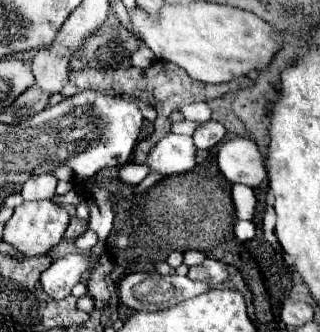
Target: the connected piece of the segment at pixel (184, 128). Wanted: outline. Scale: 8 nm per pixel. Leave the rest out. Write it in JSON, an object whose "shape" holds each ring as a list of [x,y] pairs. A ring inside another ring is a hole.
{"shape":[[[183,120],[183,122],[177,122],[177,124],[173,124],[173,128],[171,128],[171,132],[175,132],[175,134],[187,134],[187,136],[191,136],[193,132],[195,132],[195,128],[197,126],[201,126],[199,122],[189,122],[189,120]]]}

